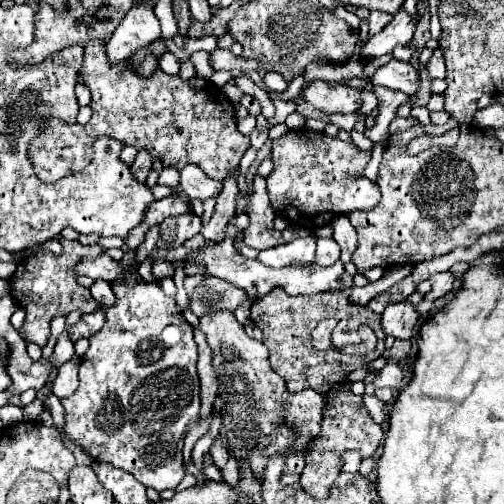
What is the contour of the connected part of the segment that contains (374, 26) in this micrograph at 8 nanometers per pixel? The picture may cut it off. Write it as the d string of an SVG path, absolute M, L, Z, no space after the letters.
M373 10L371 16L369 16L369 34L375 36L375 32L381 32L381 28L385 28L385 24L389 24L393 16L387 14L387 12L381 12L381 10Z

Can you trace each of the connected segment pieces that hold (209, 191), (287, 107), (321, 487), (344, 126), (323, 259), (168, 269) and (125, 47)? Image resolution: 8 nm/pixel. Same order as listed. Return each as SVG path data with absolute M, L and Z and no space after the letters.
M189 164L181 170L181 188L185 190L185 194L195 200L209 200L217 194L221 194L221 182L211 180L209 176L205 176L205 172L201 168L197 168L195 164Z
M277 99L272 100L272 102L276 108L276 112L272 118L267 120L269 124L269 129L275 126L276 124L284 123L287 116L295 112L297 108L297 104L295 104L293 100L285 102L281 99Z
M339 384L331 394L327 396L325 410L323 410L323 422L321 432L311 440L309 454L305 456L305 470L301 474L301 486L313 494L317 500L325 500L329 496L329 486L341 472L341 454L345 450L359 450L361 442L361 458L371 458L377 450L377 446L383 440L383 430L379 424L375 424L363 404L361 396L355 396L351 390L345 388L345 384Z
M357 112L355 114L347 114L347 116L345 116L345 114L341 114L341 116L331 114L331 116L329 116L329 122L331 122L331 124L335 124L337 128L341 128L341 130L347 132L351 132L353 126L355 126L355 122L362 119L366 119L366 117Z
M319 238L317 252L315 252L315 264L331 266L337 260L339 260L339 244L333 238Z
M157 260L157 262L153 264L153 276L155 276L157 280L161 280L161 278L171 278L173 274L175 274L175 268L173 268L169 262Z
M149 2L133 4L133 8L125 14L115 34L107 42L105 54L109 64L125 60L127 56L155 42L159 36L161 36L161 28L153 12L153 4Z

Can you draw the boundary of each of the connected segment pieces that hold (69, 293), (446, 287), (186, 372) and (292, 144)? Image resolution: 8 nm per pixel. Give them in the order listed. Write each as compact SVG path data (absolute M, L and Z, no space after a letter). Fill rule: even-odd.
M61 238L61 246L63 246L63 254L61 256L55 256L51 252L45 252L44 254L33 254L33 256L23 258L17 264L21 282L19 282L19 278L11 278L13 298L25 310L25 322L21 326L21 336L27 342L35 342L39 346L45 346L47 344L47 340L49 340L49 326L51 326L51 320L55 316L59 316L59 314L67 316L73 310L79 310L83 314L89 314L89 312L95 312L97 308L101 308L101 304L97 300L93 300L91 292L87 288L79 286L77 274L73 272L73 268L83 258L91 258L93 260L93 258L97 258L97 252L105 252L105 250L99 244L83 246L79 240L63 240L63 238ZM35 258L38 258L38 262L35 262ZM33 290L35 290L35 296L33 296Z
M441 272L441 274L433 274L431 278L429 278L429 282L431 282L431 292L427 292L423 298L425 300L437 300L437 298L443 298L451 288L453 288L453 280L455 280L455 276L451 274L451 272Z
M133 274L129 280L115 280L111 286L117 304L107 308L105 326L89 338L89 350L79 364L77 392L61 400L65 408L63 434L93 460L109 462L133 474L147 488L161 492L179 486L183 480L183 438L189 426L199 420L201 400L193 328L179 314L175 300L163 294L159 284L145 282L139 274Z
M289 130L285 136L273 140L273 172L267 176L267 192L269 192L269 200L273 210L277 212L277 216L283 216L287 220L291 220L295 226L303 226L309 230L317 230L325 224L329 224L333 218L341 216L343 212L353 212L353 210L369 210L373 206L377 206L381 192L377 184L371 184L361 170L367 166L367 162L371 160L371 150L369 152L361 152L355 144L347 144L339 138L331 138L323 132L315 132L315 130Z

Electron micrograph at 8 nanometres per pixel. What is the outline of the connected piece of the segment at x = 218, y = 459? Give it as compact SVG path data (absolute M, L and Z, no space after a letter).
M215 438L215 442L213 442L213 446L209 448L209 452L211 452L217 468L223 468L223 466L227 464L227 460L229 460L229 450L223 446L223 442L221 442L219 438Z

